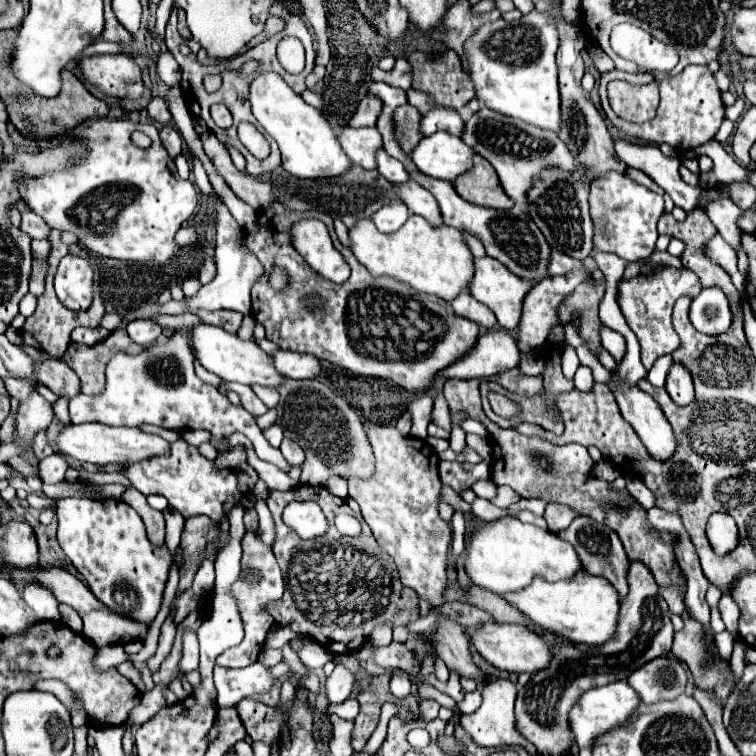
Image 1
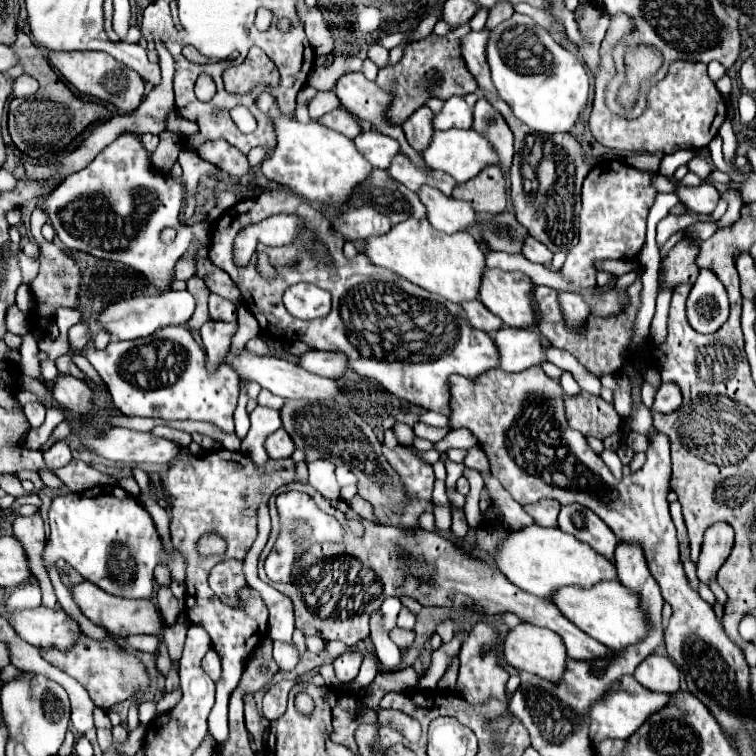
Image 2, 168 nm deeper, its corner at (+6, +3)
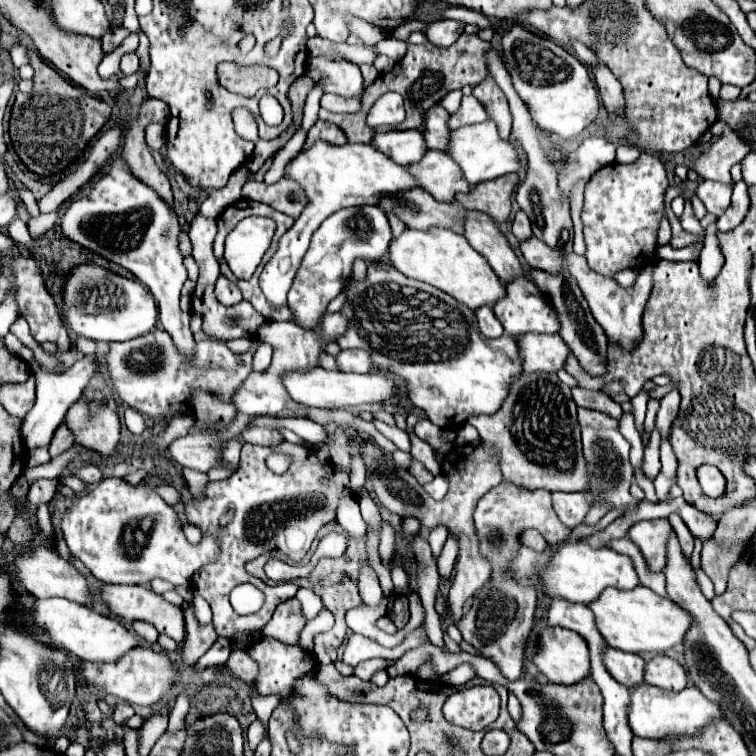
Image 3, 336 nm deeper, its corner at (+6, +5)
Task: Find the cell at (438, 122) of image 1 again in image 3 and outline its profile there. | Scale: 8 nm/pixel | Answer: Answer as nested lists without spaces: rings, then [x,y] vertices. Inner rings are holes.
[[[463,96],[461,108],[455,114],[451,114],[451,118],[449,118],[449,128],[457,130],[461,126],[479,124],[483,120],[489,120],[489,114],[485,112],[485,106],[475,96]]]

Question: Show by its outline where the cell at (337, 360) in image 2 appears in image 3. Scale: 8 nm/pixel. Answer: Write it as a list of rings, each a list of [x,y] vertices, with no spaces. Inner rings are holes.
[[[341,350],[337,356],[337,364],[341,372],[371,372],[373,370],[373,360],[365,350]]]

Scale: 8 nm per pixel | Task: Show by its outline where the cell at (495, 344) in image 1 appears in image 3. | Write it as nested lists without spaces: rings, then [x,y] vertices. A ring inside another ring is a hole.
[[[525,334],[519,336],[519,350],[523,356],[523,370],[531,372],[559,372],[571,356],[569,346],[559,334]]]

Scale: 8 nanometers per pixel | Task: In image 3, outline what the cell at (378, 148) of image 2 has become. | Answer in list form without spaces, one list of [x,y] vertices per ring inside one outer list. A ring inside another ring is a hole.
[[[389,130],[375,134],[371,142],[377,150],[391,156],[397,164],[415,164],[429,150],[421,130]]]

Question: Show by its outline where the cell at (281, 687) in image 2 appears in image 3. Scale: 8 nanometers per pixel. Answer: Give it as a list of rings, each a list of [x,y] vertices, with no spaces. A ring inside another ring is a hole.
[[[255,720],[255,722],[249,726],[249,730],[247,730],[247,742],[249,742],[249,748],[255,750],[263,736],[265,736],[265,728],[263,728],[263,724],[261,724],[259,720]]]

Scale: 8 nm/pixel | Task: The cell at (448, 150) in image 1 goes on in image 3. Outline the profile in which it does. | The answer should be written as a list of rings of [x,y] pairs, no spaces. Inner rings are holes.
[[[493,120],[453,130],[447,154],[461,166],[461,170],[463,170],[469,184],[487,182],[487,180],[499,178],[503,174],[521,170],[521,160],[519,160],[519,154],[517,154],[515,146],[509,140],[503,140],[499,136],[497,124],[493,124]]]

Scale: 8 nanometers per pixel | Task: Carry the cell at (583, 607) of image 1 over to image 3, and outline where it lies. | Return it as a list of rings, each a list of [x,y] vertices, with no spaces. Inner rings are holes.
[[[637,586],[635,590],[617,590],[607,588],[595,602],[589,604],[597,618],[597,628],[607,640],[611,648],[623,652],[655,652],[663,654],[673,646],[681,644],[685,632],[693,626],[693,616],[677,606],[671,598],[663,598],[645,586]]]

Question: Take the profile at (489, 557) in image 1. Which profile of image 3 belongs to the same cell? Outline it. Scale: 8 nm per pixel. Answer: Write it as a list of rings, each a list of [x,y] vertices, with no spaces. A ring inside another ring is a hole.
[[[583,542],[575,544],[565,544],[551,564],[543,570],[539,570],[537,576],[531,576],[531,580],[537,584],[539,580],[545,580],[545,590],[549,592],[551,598],[565,598],[571,602],[581,602],[581,604],[591,604],[601,596],[605,588],[619,588],[619,590],[633,590],[639,584],[633,560],[625,554],[615,552],[613,548],[591,548]]]

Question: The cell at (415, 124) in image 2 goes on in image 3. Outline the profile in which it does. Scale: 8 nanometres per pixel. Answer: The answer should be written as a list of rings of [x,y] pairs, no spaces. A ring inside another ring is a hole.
[[[439,104],[429,108],[429,112],[425,114],[425,122],[423,122],[421,130],[425,134],[429,148],[435,148],[435,150],[449,148],[449,132],[451,130],[447,126],[447,120],[449,120],[449,112]]]

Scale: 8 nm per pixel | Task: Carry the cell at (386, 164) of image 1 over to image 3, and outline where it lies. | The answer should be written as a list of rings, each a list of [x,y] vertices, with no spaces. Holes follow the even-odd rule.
[[[429,150],[421,162],[409,168],[417,176],[419,186],[443,202],[451,202],[457,192],[469,192],[471,184],[465,180],[461,168],[447,152]]]

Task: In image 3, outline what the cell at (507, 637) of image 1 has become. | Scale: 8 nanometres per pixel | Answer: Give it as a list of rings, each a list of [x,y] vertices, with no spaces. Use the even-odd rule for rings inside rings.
[[[545,628],[533,664],[555,684],[577,684],[589,676],[589,648],[581,634],[567,628]]]

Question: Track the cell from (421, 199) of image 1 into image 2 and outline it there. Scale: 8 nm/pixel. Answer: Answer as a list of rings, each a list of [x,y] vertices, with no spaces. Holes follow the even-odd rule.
[[[421,186],[417,196],[427,208],[429,224],[441,232],[453,234],[477,224],[475,210],[469,206],[469,202],[445,198],[445,194],[441,194],[437,188],[431,186]]]

